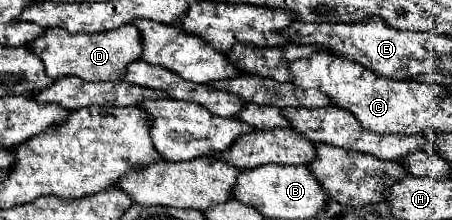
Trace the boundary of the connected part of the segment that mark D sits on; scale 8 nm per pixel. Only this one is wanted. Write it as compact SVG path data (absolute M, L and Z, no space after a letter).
M125 25L117 27L113 31L105 33L69 33L65 29L45 29L43 35L33 39L33 43L27 45L45 65L45 71L51 79L59 77L79 77L87 81L113 81L121 79L125 73L125 67L139 59L141 55L141 35L137 27Z

